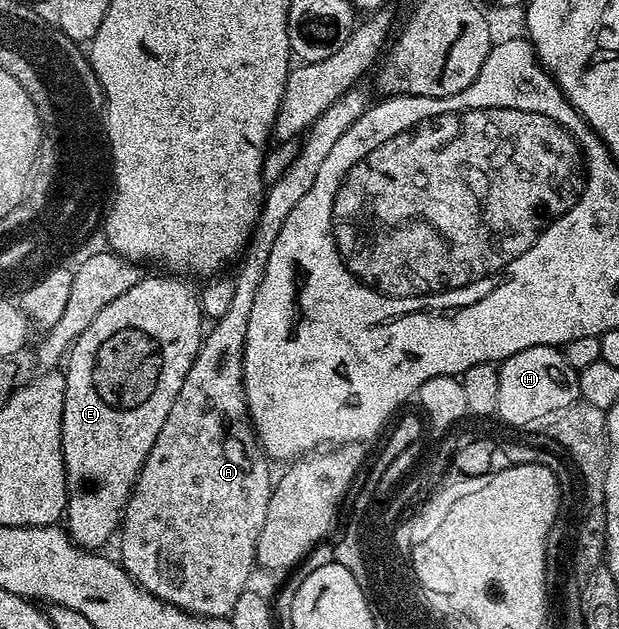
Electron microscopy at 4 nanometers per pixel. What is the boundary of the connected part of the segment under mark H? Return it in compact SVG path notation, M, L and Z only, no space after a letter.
M550 344L530 346L526 350L518 350L518 354L510 358L499 361L498 367L498 406L495 415L501 416L506 423L513 424L519 430L524 430L529 421L537 421L547 413L564 409L581 399L580 373L570 366L570 362L566 362L559 347Z

